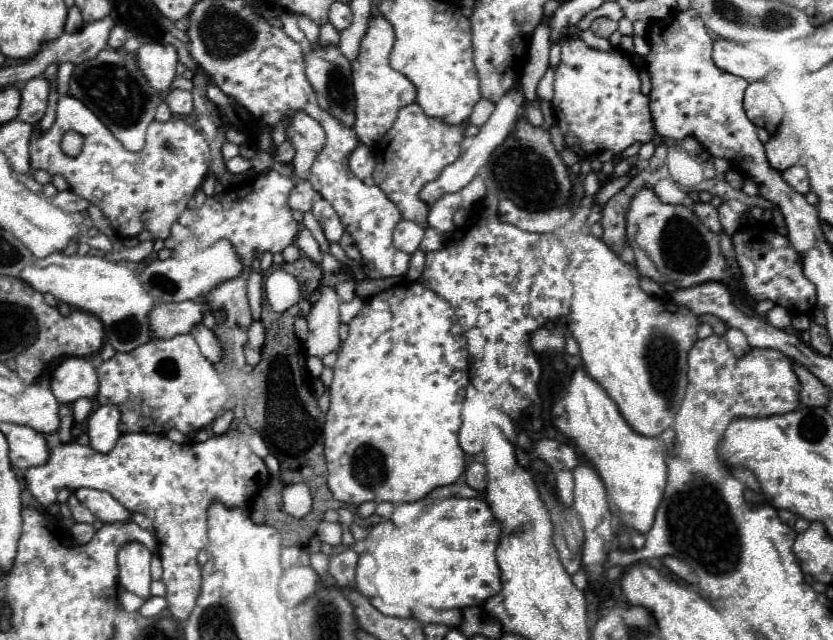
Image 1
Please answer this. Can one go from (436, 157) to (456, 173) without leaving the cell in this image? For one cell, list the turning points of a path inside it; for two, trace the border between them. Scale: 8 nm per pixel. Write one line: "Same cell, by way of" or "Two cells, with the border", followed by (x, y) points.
Two cells, with the border (431, 206), (420, 197), (420, 193), (424, 185), (437, 179), (448, 165), (451, 165), (458, 159), (461, 153), (462, 141), (465, 138)

